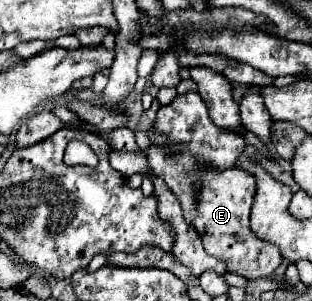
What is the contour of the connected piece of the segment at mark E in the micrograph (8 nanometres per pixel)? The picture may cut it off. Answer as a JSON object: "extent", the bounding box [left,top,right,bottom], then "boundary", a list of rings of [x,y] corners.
{"extent":[193,167,283,279],"boundary":[[[203,167],[193,183],[197,185],[197,215],[193,225],[203,239],[205,251],[217,259],[223,259],[233,273],[247,279],[271,277],[283,263],[283,257],[275,245],[257,239],[249,227],[249,213],[255,197],[253,175],[239,167],[227,169],[223,173],[215,171],[213,167]]]}

